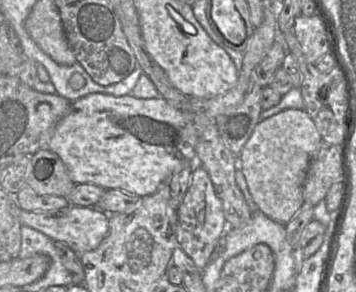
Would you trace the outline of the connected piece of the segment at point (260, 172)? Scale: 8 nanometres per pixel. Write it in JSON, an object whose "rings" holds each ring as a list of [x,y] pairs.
{"rings":[[[285,109],[258,122],[237,160],[242,164],[242,171],[253,200],[266,216],[276,222],[287,224],[304,205],[304,183],[310,163],[318,152],[321,141],[322,137],[314,121],[304,109]]]}

